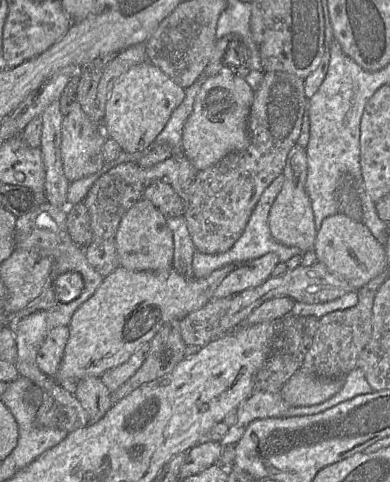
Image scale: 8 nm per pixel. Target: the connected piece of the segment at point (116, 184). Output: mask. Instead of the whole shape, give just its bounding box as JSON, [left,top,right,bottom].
[83,148,197,239]

